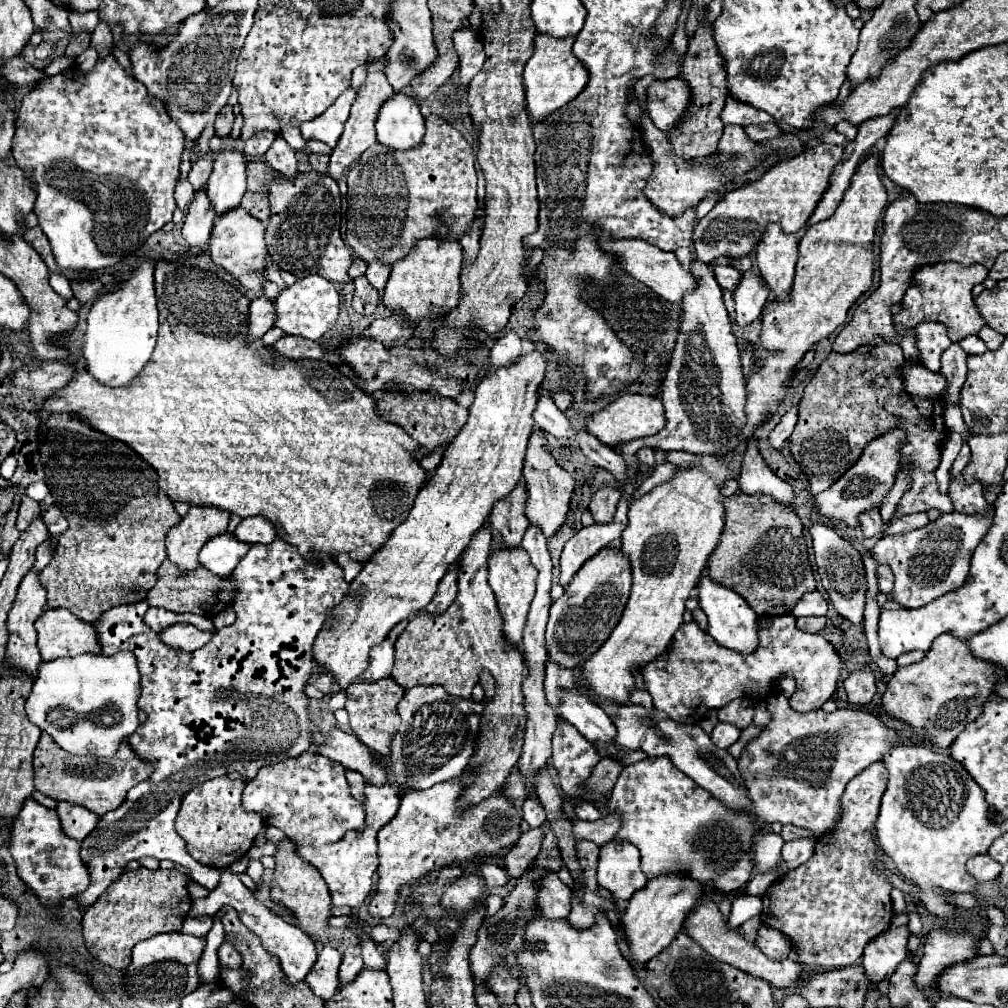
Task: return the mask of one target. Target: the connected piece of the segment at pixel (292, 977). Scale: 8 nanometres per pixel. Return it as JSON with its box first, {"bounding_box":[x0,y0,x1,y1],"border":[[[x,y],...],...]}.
{"bounding_box":[188,868,316,984],"border":[[[224,868],[220,872],[218,888],[214,888],[206,898],[192,900],[188,916],[190,918],[196,918],[196,916],[198,918],[202,918],[202,916],[214,916],[216,910],[220,910],[220,906],[224,906],[224,904],[236,908],[236,912],[240,914],[240,920],[244,922],[244,926],[248,926],[260,938],[262,946],[280,960],[280,968],[282,968],[282,972],[284,972],[284,976],[286,976],[286,980],[290,984],[298,984],[298,982],[302,982],[306,978],[306,974],[310,972],[310,968],[312,968],[312,964],[316,960],[316,944],[314,944],[314,940],[310,936],[306,936],[298,926],[286,922],[284,918],[280,918],[274,912],[270,912],[264,904],[260,904],[252,896],[252,892],[238,880],[238,876],[232,874],[232,870]]]}

